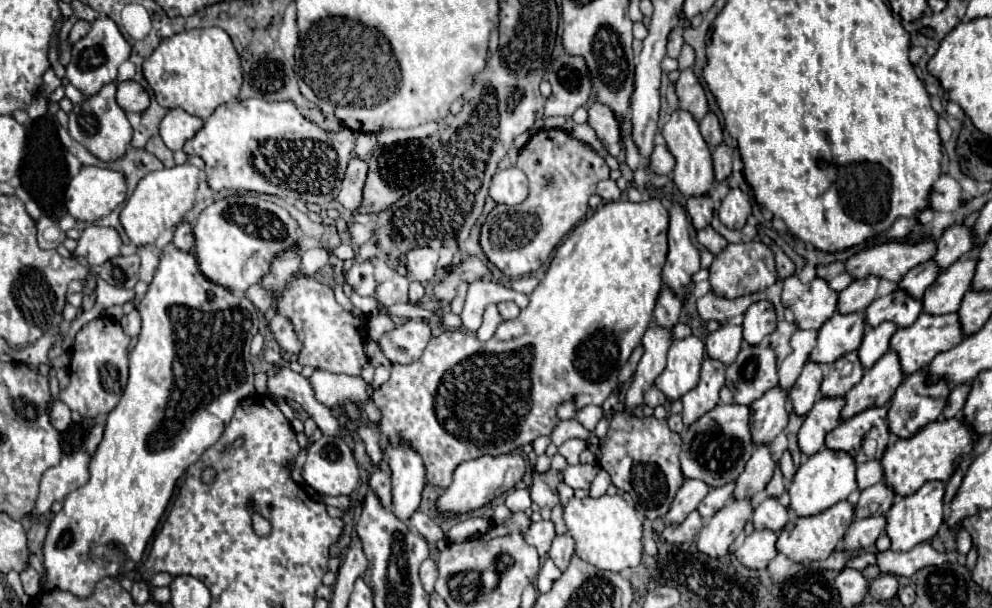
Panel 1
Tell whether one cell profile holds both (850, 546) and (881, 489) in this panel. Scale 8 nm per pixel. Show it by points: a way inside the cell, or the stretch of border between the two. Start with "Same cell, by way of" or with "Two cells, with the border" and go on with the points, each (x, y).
Two cells, with the border (854, 519), (884, 516)

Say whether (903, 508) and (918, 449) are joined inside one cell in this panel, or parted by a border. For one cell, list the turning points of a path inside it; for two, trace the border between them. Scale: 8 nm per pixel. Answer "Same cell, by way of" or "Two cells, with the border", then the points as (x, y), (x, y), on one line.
Two cells, with the border (903, 496), (915, 494), (923, 484), (933, 480), (946, 483)

